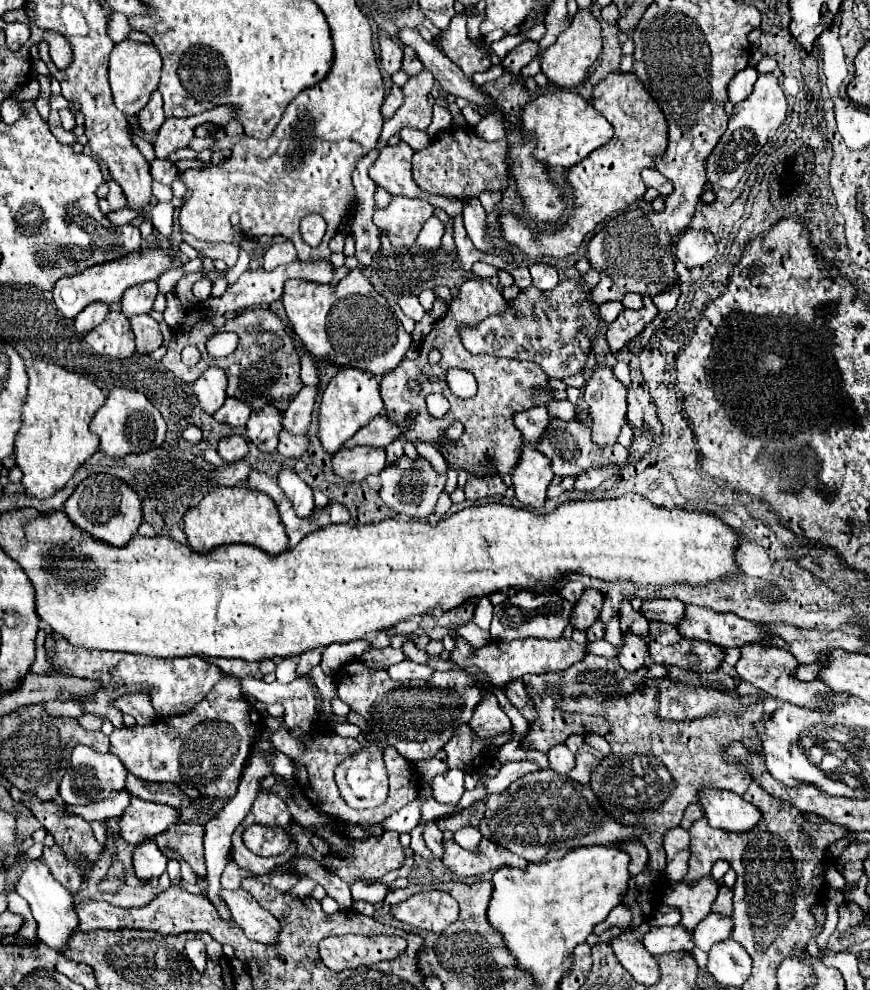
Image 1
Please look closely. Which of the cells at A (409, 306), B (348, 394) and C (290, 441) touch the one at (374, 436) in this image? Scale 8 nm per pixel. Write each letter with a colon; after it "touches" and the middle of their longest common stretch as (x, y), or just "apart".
A: apart
B: touches (362, 427)
C: apart

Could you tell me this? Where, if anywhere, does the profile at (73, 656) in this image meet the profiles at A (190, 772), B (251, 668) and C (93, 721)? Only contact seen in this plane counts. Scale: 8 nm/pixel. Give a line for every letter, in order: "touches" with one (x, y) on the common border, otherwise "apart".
A: touches (195, 705)
B: touches (216, 665)
C: touches (96, 714)

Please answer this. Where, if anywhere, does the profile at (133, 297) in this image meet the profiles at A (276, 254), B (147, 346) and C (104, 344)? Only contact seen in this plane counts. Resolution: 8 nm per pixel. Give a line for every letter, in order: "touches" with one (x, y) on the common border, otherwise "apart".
A: apart
B: touches (139, 313)
C: touches (125, 315)

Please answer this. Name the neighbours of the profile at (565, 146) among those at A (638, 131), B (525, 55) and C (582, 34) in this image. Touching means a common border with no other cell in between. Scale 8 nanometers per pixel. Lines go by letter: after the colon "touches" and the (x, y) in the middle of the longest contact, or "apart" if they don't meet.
A: touches (601, 145)
B: apart
C: touches (567, 88)

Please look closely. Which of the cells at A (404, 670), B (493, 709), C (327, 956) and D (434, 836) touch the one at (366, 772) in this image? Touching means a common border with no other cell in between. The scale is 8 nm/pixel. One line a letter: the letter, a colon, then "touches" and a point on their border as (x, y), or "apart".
A: touches (408, 679)
B: touches (477, 703)
C: apart
D: apart

